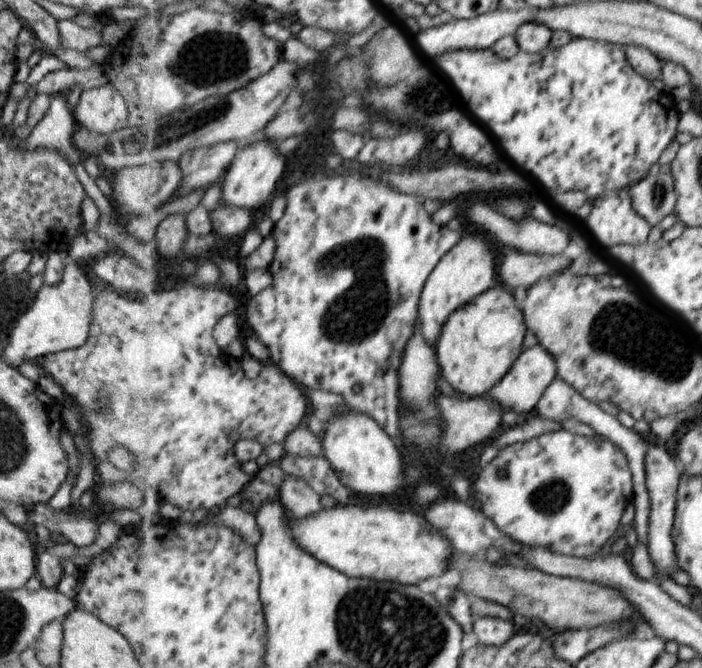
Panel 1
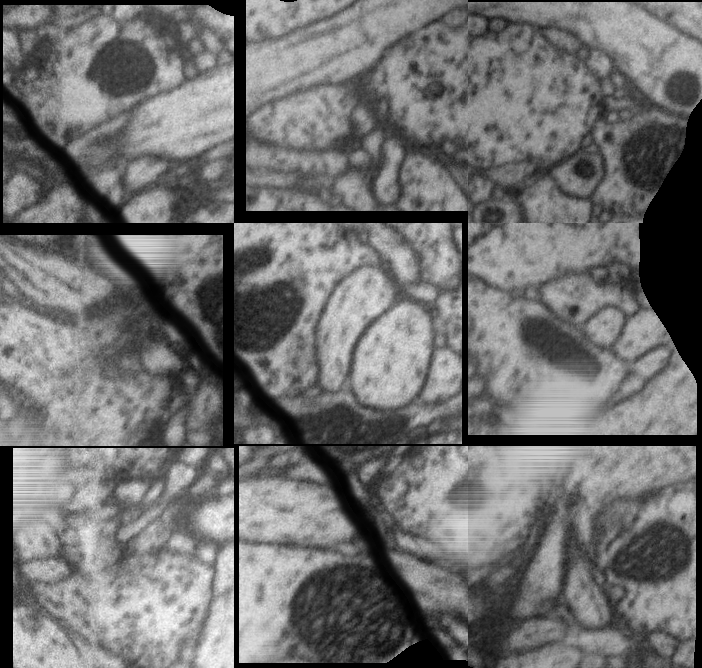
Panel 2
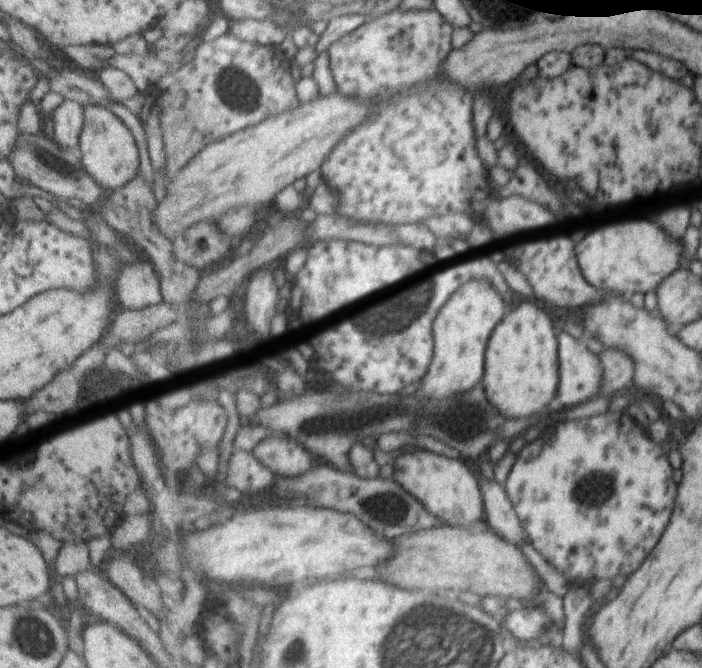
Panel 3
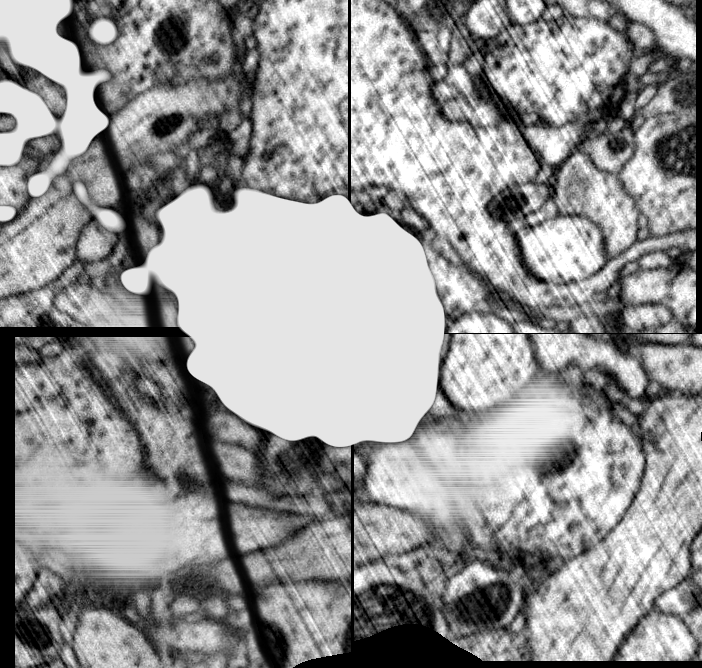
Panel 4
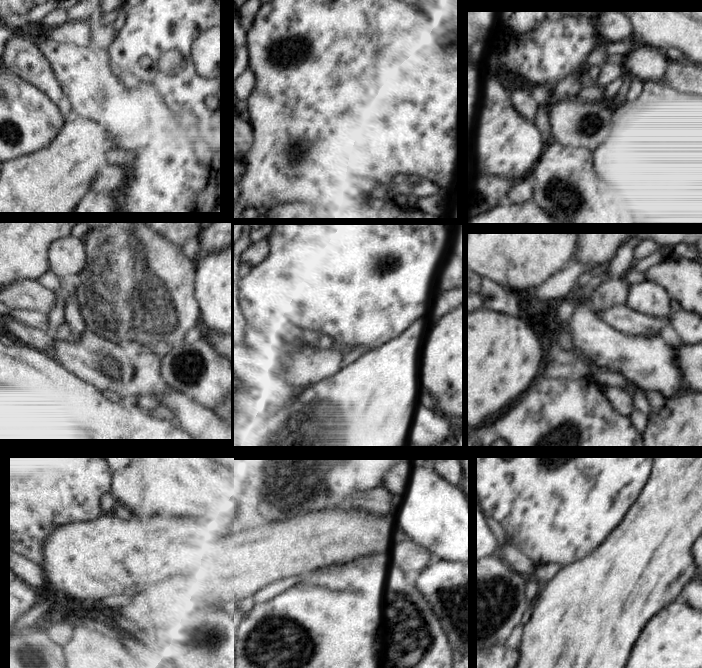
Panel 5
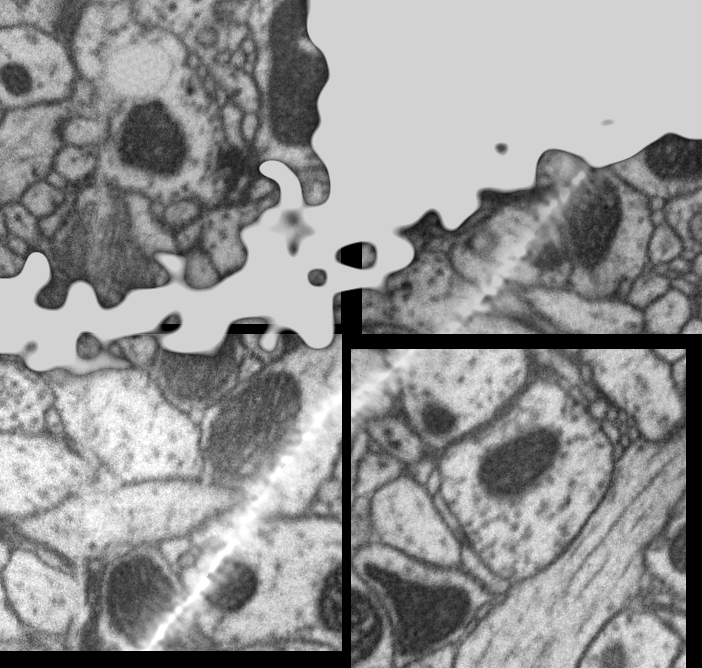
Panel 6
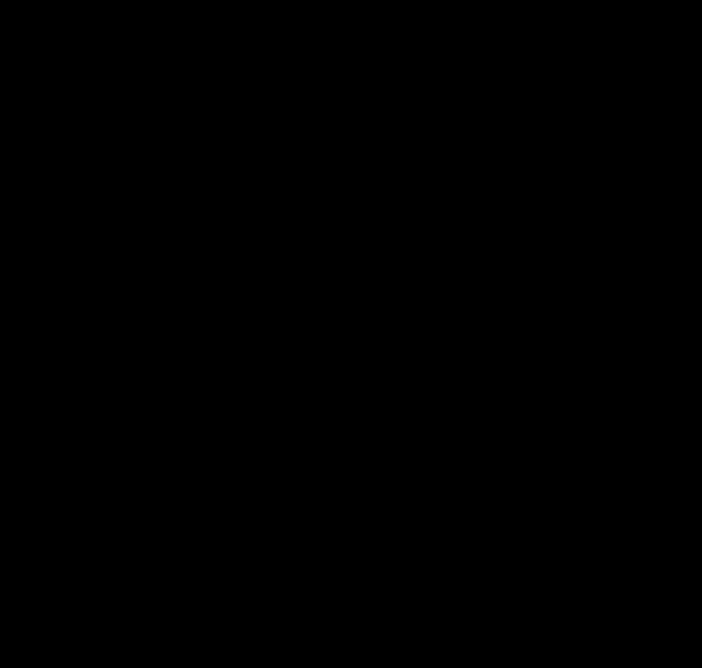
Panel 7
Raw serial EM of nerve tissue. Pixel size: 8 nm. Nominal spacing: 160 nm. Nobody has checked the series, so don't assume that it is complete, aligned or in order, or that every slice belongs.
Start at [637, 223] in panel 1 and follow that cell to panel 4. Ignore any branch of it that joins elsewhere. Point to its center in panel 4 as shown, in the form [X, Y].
[580, 189]

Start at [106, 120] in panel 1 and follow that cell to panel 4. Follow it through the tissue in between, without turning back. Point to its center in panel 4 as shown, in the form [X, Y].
[58, 103]

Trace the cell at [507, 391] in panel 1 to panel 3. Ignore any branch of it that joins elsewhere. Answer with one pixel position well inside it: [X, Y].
[581, 370]

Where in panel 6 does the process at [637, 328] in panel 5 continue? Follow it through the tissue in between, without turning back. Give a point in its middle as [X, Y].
[587, 320]

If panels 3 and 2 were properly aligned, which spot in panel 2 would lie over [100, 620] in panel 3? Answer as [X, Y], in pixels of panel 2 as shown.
[18, 607]

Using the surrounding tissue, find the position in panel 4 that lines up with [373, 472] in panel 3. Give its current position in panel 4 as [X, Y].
[333, 465]

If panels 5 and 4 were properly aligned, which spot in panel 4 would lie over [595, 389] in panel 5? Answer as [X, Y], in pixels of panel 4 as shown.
[603, 395]

